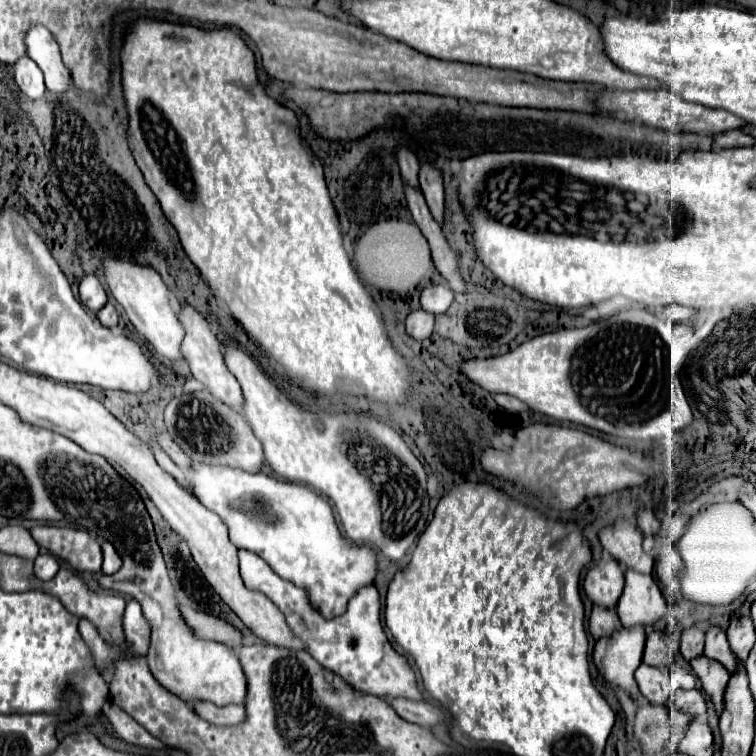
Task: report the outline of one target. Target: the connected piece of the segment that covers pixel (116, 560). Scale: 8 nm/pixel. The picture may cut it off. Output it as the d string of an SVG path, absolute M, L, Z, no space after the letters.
M103 542L101 548L103 548L103 566L101 566L101 570L103 570L103 574L113 574L113 570L121 568L121 558L115 552L113 544Z

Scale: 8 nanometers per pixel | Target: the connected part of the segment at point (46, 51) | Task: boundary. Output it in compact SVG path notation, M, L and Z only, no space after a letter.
M35 24L27 32L25 44L27 44L27 56L33 58L37 62L37 66L45 74L45 86L47 86L47 90L51 94L65 92L73 82L71 82L69 70L61 62L59 46L57 46L55 38L51 36L51 32L45 26Z

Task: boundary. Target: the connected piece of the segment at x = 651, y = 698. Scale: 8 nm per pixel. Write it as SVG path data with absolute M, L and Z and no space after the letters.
M641 664L635 672L635 680L639 686L641 696L649 702L649 704L665 704L667 698L667 678L661 674L659 668L649 666L649 664Z

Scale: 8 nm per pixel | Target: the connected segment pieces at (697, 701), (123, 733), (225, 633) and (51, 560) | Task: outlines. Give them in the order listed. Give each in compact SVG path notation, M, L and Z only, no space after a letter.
M679 690L675 700L671 702L671 706L675 710L687 712L687 714L697 714L697 716L705 714L705 710L707 710L705 696L699 690Z
M109 700L103 704L103 714L109 718L113 730L127 742L133 742L133 744L139 744L139 746L147 746L147 748L161 748L163 744L153 738L143 726L139 726L127 712L123 712L121 708L113 706Z
M183 606L181 612L183 612L187 624L195 630L197 636L203 636L207 640L219 640L219 642L231 646L233 650L239 650L239 646L241 646L241 632L235 630L225 620L219 620L219 618L203 614L203 612L195 612L195 610L187 608L187 606Z
M39 554L35 558L35 576L41 580L51 580L59 570L59 562L53 554Z

